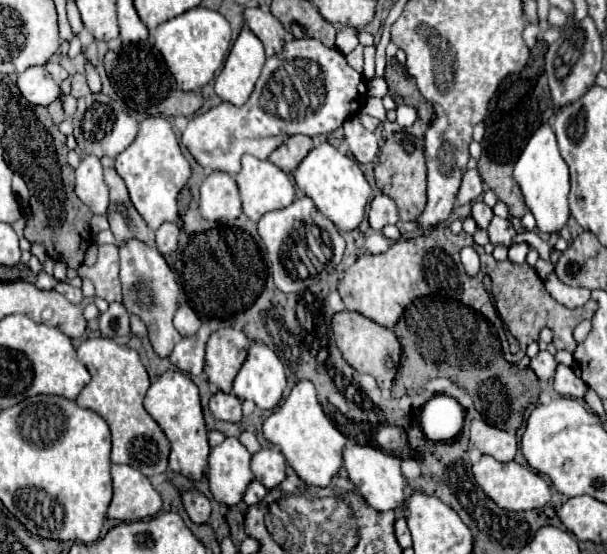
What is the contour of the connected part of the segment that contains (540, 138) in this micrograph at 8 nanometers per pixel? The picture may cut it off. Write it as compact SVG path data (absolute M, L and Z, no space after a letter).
M544 123L542 127L538 127L534 131L534 135L530 137L528 145L524 147L522 155L518 157L518 161L514 165L514 179L518 181L518 185L524 193L526 207L536 217L538 231L556 233L566 227L566 219L570 215L570 209L568 209L568 191L570 191L568 165L558 151L556 135L554 135L550 123Z

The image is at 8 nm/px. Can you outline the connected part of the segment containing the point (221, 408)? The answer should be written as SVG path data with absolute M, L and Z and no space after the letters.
M218 391L210 399L210 411L216 419L240 423L240 419L242 419L242 401L238 397L234 397L234 393Z

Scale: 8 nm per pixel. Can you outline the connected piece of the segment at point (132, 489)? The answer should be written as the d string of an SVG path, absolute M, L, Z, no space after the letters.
M112 465L114 497L108 517L120 521L146 519L162 509L162 499L150 485L148 477L130 465Z

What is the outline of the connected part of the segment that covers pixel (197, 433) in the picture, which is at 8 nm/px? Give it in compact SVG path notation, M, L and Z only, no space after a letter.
M166 371L156 383L150 385L144 399L144 407L154 417L154 421L162 427L162 431L166 433L172 445L170 469L192 481L200 481L208 467L210 445L206 435L208 431L204 427L198 387L192 383L192 379L188 379L182 371Z

